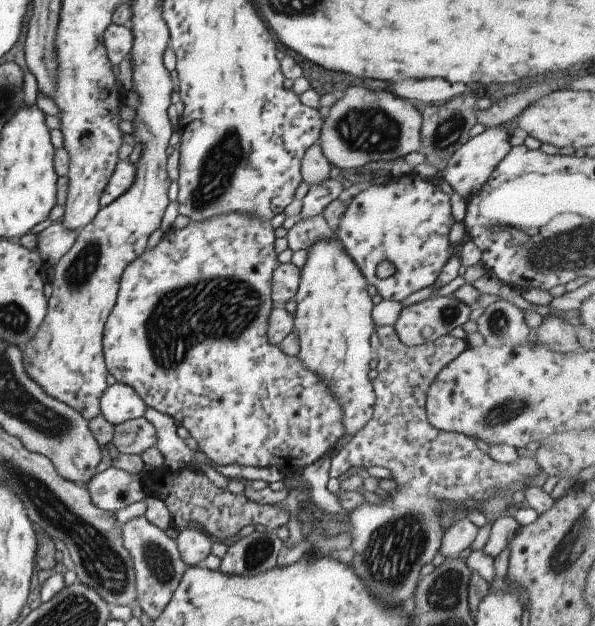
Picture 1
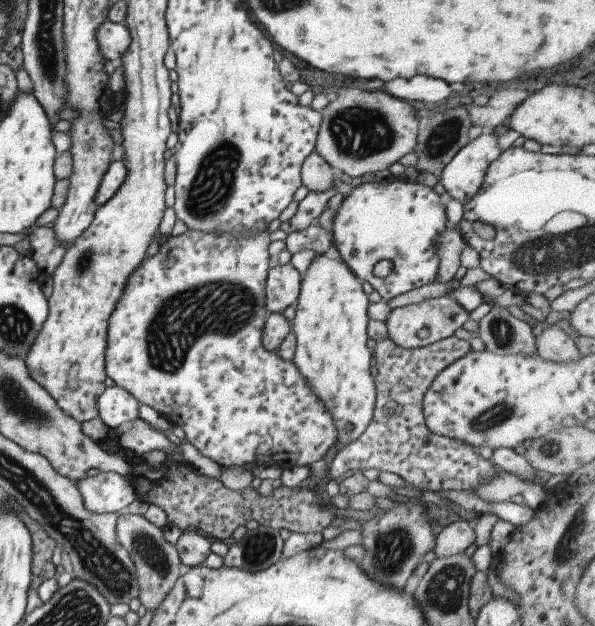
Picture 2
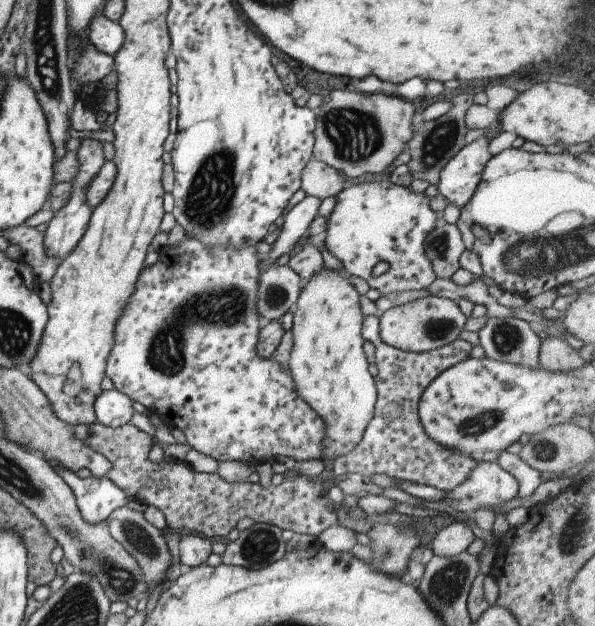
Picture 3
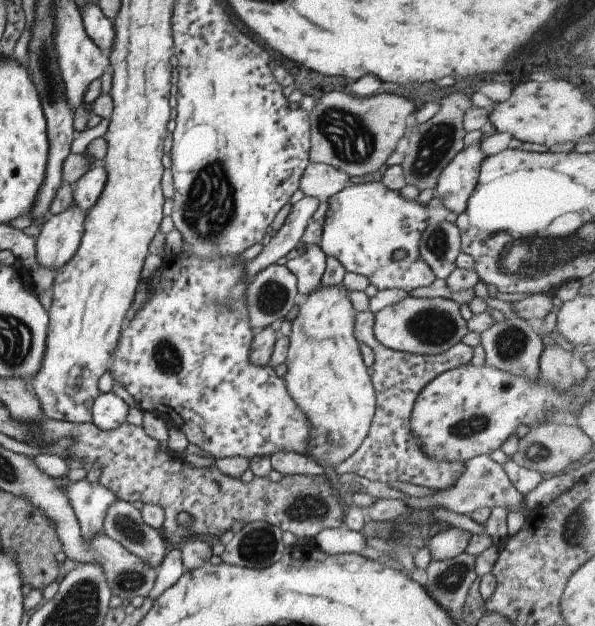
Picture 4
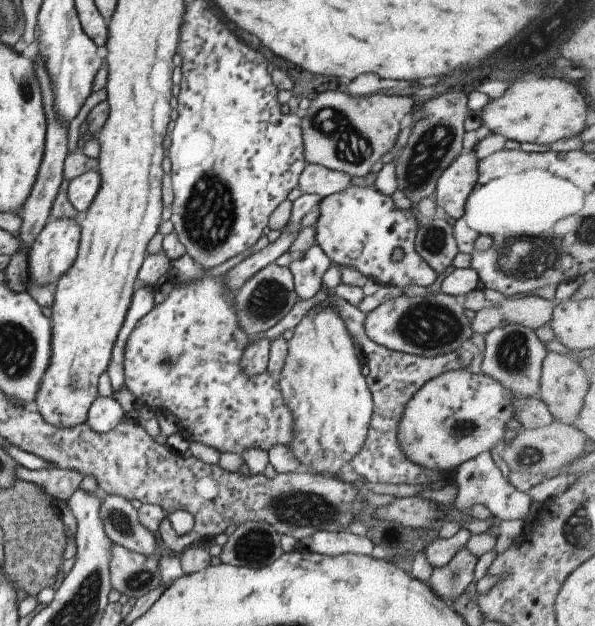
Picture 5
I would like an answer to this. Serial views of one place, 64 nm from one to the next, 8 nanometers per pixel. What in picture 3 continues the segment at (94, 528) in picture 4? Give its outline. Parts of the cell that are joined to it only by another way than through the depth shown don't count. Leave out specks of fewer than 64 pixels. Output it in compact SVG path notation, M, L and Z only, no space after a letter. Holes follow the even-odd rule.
M45 460L55 474L69 486L75 496L77 510L87 524L95 524L107 519L116 508L126 506L129 499L121 488L117 488L107 476L89 475L87 478L77 478L71 470L65 470L55 460Z

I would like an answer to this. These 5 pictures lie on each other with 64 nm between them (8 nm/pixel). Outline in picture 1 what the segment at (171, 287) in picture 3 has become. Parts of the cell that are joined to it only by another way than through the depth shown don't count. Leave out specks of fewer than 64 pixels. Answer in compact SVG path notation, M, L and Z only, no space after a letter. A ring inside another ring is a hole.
M225 212L221 216L213 216L213 218L207 218L207 220L201 220L201 222L188 222L185 228L181 230L174 230L165 233L162 235L159 244L155 248L146 249L141 253L141 256L137 256L129 266L125 266L123 274L121 274L121 280L118 282L118 291L116 295L116 302L111 309L111 312L107 315L105 319L103 334L102 334L102 346L103 346L103 358L105 363L106 371L111 374L117 383L125 384L129 388L133 388L135 392L141 397L141 400L145 402L145 406L156 410L157 412L171 416L176 424L182 425L189 432L189 436L195 440L198 448L198 454L201 454L203 457L211 460L214 464L237 464L237 466L258 466L259 468L265 468L268 466L276 466L277 469L284 472L284 474L294 473L297 470L302 470L306 466L313 464L315 460L319 460L321 456L330 455L334 449L336 449L342 439L344 438L345 428L341 424L341 406L337 404L335 396L331 394L329 388L325 388L325 384L313 374L309 372L299 358L285 356L284 352L281 352L280 348L277 348L277 345L269 344L265 332L267 332L267 318L272 309L271 296L269 290L269 280L273 269L278 264L275 253L273 250L273 240L275 240L275 234L273 234L273 228L271 228L269 221L259 220L255 216L245 216L245 212Z

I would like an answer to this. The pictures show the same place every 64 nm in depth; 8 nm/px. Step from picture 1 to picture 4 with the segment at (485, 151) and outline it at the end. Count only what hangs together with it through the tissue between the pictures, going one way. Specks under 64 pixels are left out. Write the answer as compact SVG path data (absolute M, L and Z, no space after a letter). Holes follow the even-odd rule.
M479 142L473 143L471 146L467 146L467 148L462 148L439 173L434 190L437 192L441 204L447 208L449 212L461 214L461 212L465 210L466 200L477 184L479 164L481 164L481 160L485 157L485 154L479 150Z

